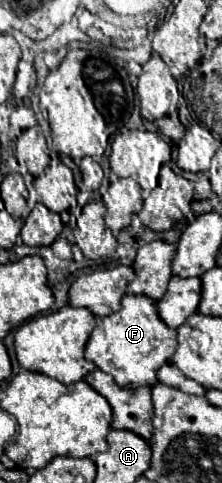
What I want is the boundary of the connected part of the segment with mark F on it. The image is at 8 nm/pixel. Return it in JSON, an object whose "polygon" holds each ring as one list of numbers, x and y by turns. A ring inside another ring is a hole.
{"polygon":[[126,294,122,298,120,310,96,320,94,330,86,342,84,358,92,362,98,370,110,374,114,382,122,388,140,388,142,384,158,384,156,372,160,366,168,364,176,352,176,330,168,328,156,312,156,302,146,296]]}

